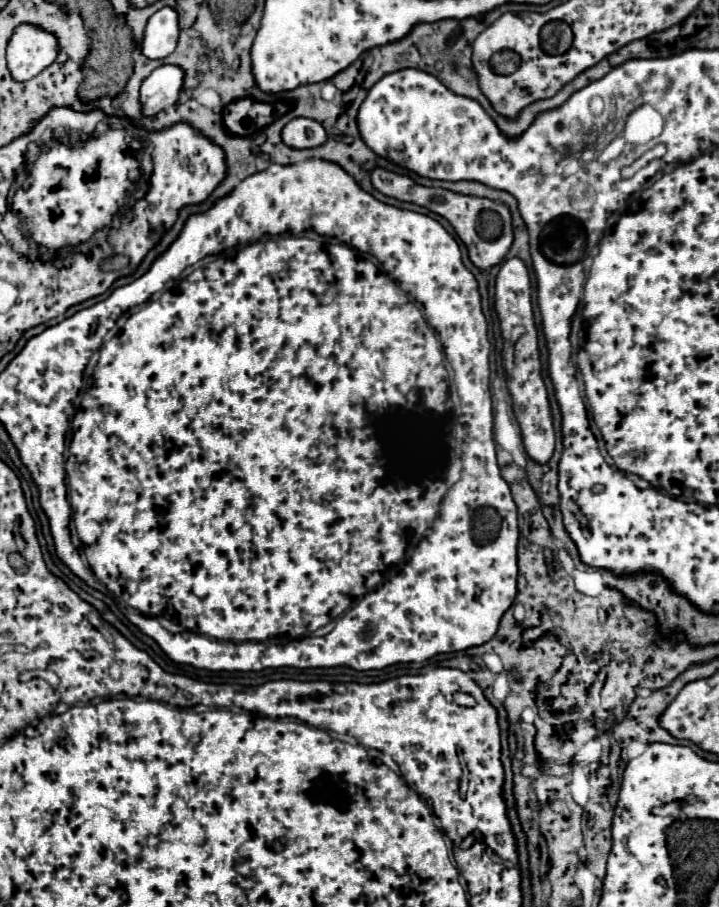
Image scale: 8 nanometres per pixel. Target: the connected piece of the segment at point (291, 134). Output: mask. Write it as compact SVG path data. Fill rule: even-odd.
M295 118L283 128L283 142L291 148L315 148L325 140L325 128L311 118Z

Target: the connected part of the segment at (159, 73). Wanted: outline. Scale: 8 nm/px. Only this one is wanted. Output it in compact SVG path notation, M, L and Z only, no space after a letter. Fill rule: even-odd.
M163 64L151 72L149 78L141 84L141 104L143 114L153 116L179 100L183 90L185 70L177 64Z

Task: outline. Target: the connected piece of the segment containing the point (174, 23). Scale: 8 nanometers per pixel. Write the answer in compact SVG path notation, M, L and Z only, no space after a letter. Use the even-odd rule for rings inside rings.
M173 6L157 10L145 28L143 54L153 60L167 58L175 52L179 40L179 12Z

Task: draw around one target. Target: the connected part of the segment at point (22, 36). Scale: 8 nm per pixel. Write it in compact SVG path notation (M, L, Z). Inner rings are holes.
M19 24L7 44L7 68L13 80L25 82L55 62L59 40L33 24Z

